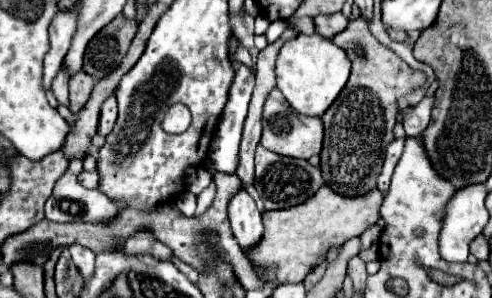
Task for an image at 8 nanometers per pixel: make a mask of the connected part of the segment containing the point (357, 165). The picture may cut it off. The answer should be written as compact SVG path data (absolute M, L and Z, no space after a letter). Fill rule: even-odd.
M354 20L348 28L332 40L336 46L348 52L352 60L352 74L340 96L322 116L324 122L324 148L320 152L320 170L324 180L338 194L364 194L376 186L380 166L384 162L384 150L392 142L392 128L396 124L398 104L396 100L420 84L420 76L396 56L388 46L380 44L368 30L364 20ZM364 46L366 56L356 58L354 48Z

